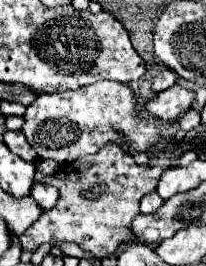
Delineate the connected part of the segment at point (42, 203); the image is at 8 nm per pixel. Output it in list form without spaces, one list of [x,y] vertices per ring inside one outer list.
[[[33,183],[29,195],[35,199],[35,203],[37,203],[43,211],[53,209],[53,205],[55,205],[55,201],[57,201],[57,189],[55,189],[53,185],[45,185],[45,183]]]

